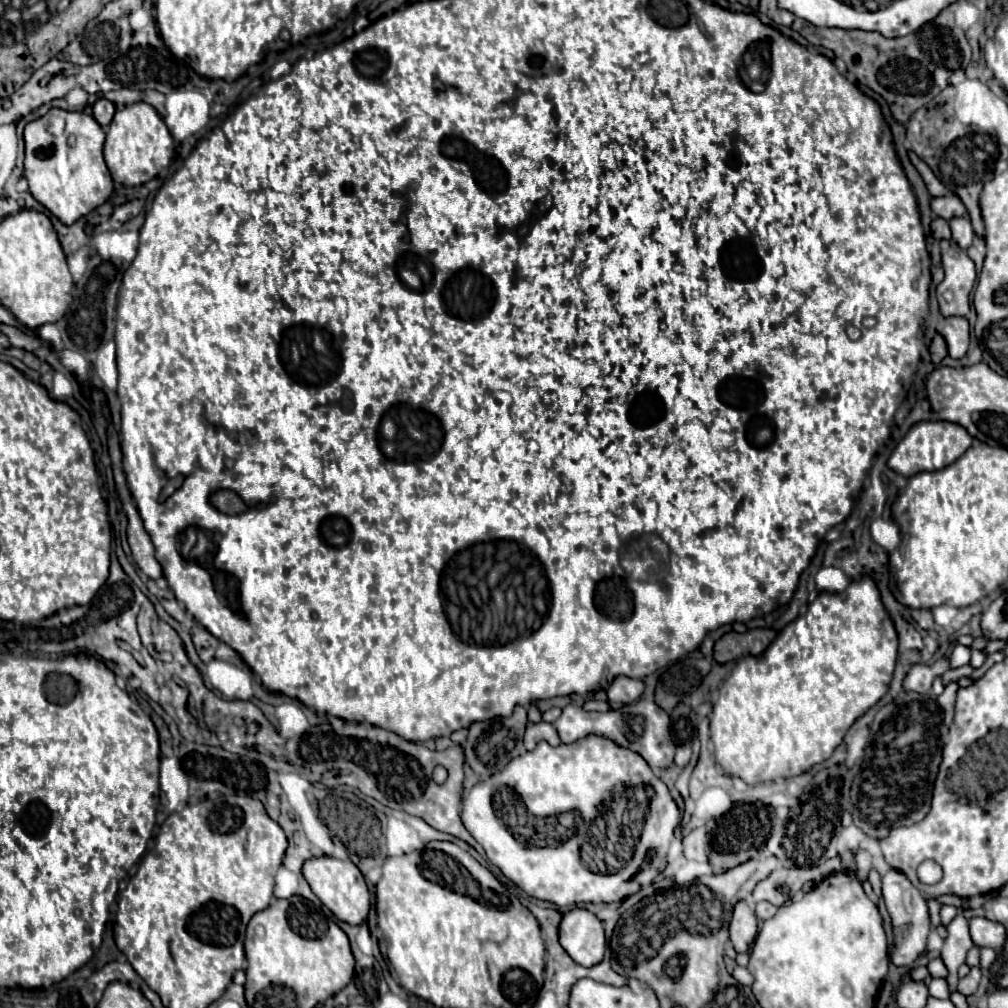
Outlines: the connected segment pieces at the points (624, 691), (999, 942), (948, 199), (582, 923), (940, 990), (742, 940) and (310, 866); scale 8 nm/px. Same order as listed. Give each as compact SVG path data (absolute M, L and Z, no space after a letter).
M617 677L613 679L613 683L607 687L607 697L609 703L615 705L629 705L635 703L641 693L643 693L645 685L641 679L631 679L631 677Z
M971 917L969 931L977 947L991 947L995 951L999 951L1007 939L1007 929L1001 923L989 921L985 917Z
M953 193L943 195L943 197L933 197L931 199L931 211L933 211L933 215L943 217L947 221L951 217L961 217L961 215L967 213L967 209L961 203L961 199L957 199L957 195L953 195Z
M573 909L563 915L559 925L559 943L583 967L603 961L605 931L603 923L587 909Z
M943 977L933 979L929 985L929 995L937 997L937 999L947 999L949 997L949 989L947 989L947 981Z
M739 901L733 911L733 919L729 925L731 931L731 943L737 953L747 953L751 943L757 935L757 919L755 911L747 901Z
M317 857L317 859L309 859L303 865L303 875L311 887L311 891L321 899L321 903L331 909L331 913L339 919L345 921L349 925L361 925L365 923L371 903L369 903L369 891L365 885L365 879L359 871L359 867L345 859L335 859L335 857Z

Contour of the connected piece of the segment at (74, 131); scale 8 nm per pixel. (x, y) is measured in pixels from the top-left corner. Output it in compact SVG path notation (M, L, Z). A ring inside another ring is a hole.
M51 109L47 115L25 127L25 177L29 181L29 191L41 205L61 219L61 223L75 223L109 199L113 179L103 159L103 141L103 129L87 111ZM53 115L65 121L65 131L61 135L53 135L47 129Z

